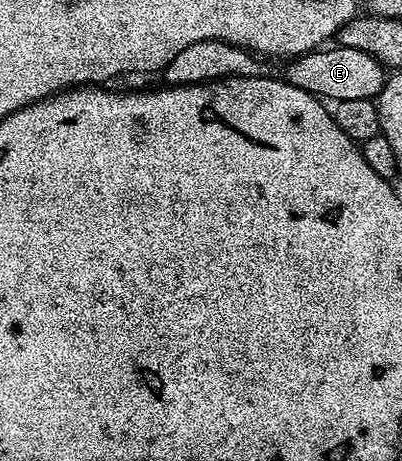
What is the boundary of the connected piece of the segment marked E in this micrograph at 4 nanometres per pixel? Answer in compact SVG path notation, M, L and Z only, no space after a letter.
M327 45L322 49L292 58L290 62L291 85L297 85L297 89L305 89L305 93L323 101L331 99L330 101L339 103L350 100L374 100L385 82L383 64L369 57L369 53L361 53L361 49L352 47Z

